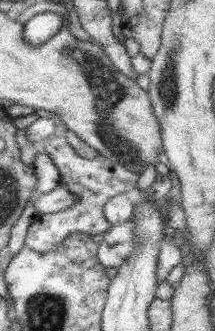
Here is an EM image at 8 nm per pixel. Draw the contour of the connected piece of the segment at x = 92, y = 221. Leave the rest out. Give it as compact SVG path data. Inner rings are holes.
M101 154L96 159L85 158L84 163L68 163L68 167L66 167L66 163L56 163L56 165L58 165L58 170L62 171L64 177L72 179L72 181L68 181L64 185L75 194L78 194L79 199L76 200L74 207L66 211L38 216L30 229L27 246L42 254L50 253L50 251L58 253L60 245L68 243L70 237L76 235L76 233L86 233L86 235L92 236L108 235L112 228L117 225L112 224L106 217L106 205L117 195L138 187L141 174L128 169L123 164L116 163L104 154Z

